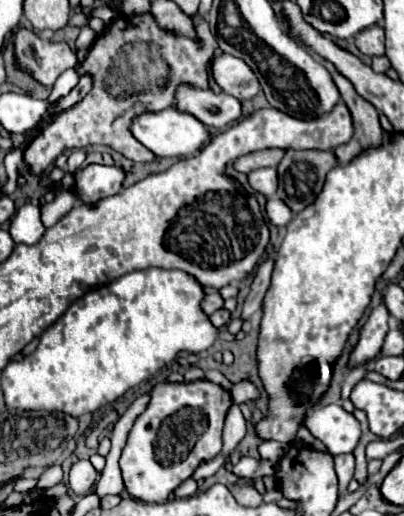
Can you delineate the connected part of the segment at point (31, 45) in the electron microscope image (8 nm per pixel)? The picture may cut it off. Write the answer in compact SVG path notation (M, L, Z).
M20 30L16 34L16 62L28 70L40 84L52 88L56 78L76 64L76 54L64 42L42 40L36 32Z

